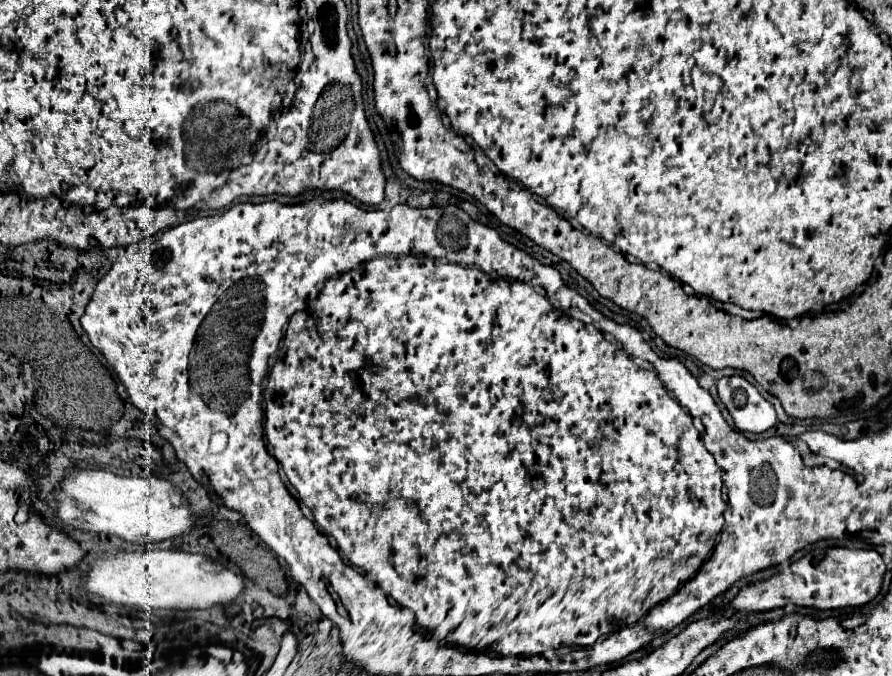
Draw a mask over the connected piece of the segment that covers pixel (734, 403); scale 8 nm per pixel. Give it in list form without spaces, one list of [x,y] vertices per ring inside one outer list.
[[[742,376],[722,378],[718,382],[718,396],[742,432],[766,432],[778,422],[774,406]]]

